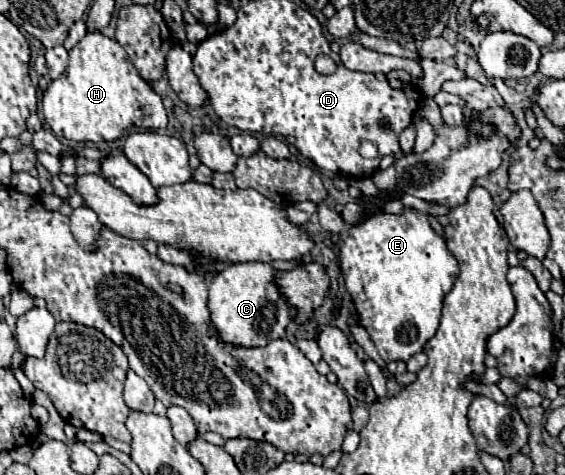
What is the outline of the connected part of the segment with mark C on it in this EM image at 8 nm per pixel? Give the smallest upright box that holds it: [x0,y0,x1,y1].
[207,263,291,347]

